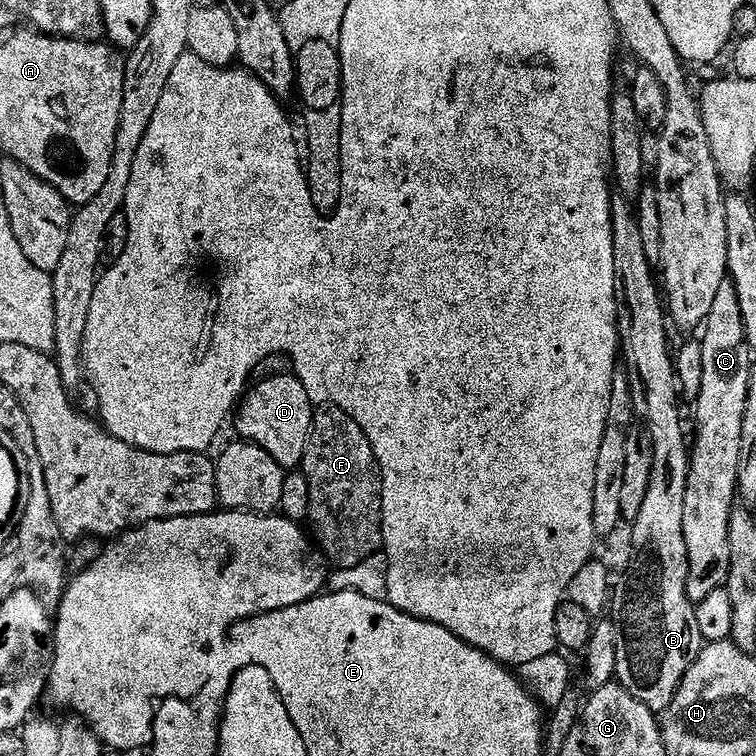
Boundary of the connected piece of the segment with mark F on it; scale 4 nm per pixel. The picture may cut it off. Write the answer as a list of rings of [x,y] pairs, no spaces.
[[[321,404],[313,411],[312,437],[308,440],[308,452],[304,456],[302,471],[310,486],[307,523],[312,524],[311,531],[314,533],[315,543],[329,561],[337,569],[350,568],[379,553],[381,548],[376,544],[376,540],[384,542],[384,515],[380,497],[384,483],[380,480],[380,464],[370,446],[370,438],[346,410],[333,404]]]

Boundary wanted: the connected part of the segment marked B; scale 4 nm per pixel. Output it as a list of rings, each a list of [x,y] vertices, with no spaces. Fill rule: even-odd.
[[[616,198],[612,201],[612,233],[614,234],[614,268],[616,270],[616,286],[618,289],[618,327],[620,329],[620,338],[622,341],[622,358],[628,362],[628,369],[626,375],[631,384],[632,390],[632,407],[638,413],[643,423],[648,429],[650,438],[654,438],[654,470],[650,474],[650,490],[646,490],[646,502],[642,502],[642,510],[638,514],[638,518],[631,525],[632,530],[632,544],[633,544],[633,558],[632,567],[630,571],[630,579],[632,578],[632,589],[624,596],[624,605],[620,608],[620,620],[618,619],[619,636],[617,638],[617,668],[615,679],[626,690],[630,690],[630,694],[634,694],[634,698],[638,698],[638,702],[642,702],[647,706],[651,712],[663,714],[670,706],[670,702],[674,698],[674,694],[678,690],[678,686],[682,682],[682,678],[686,674],[686,670],[690,670],[690,666],[698,658],[698,654],[702,651],[705,641],[702,638],[702,630],[698,630],[698,614],[696,613],[696,604],[688,596],[688,555],[686,554],[686,534],[682,530],[682,514],[684,513],[684,503],[686,502],[686,490],[688,489],[688,469],[690,467],[690,436],[684,433],[684,420],[680,417],[680,396],[682,400],[682,389],[680,386],[680,378],[676,374],[676,362],[674,359],[673,345],[668,345],[668,328],[670,329],[670,320],[666,315],[666,304],[662,299],[662,288],[658,283],[658,276],[654,273],[654,265],[646,258],[646,246],[642,246],[642,230],[638,230],[638,222],[636,221],[636,212],[633,205],[623,198]]]

